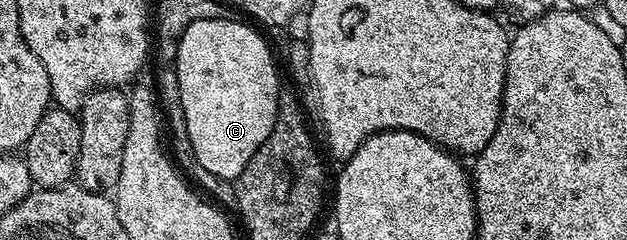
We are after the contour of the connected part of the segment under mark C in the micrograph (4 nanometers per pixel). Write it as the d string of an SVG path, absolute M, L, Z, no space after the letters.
M207 16L194 20L194 24L182 32L176 49L176 79L182 92L182 112L186 116L186 132L194 148L194 156L198 156L198 164L202 164L206 172L214 172L214 176L229 180L239 176L242 168L250 164L254 152L258 152L260 145L270 136L276 123L282 89L267 40L255 30L255 25L236 21L235 17Z

